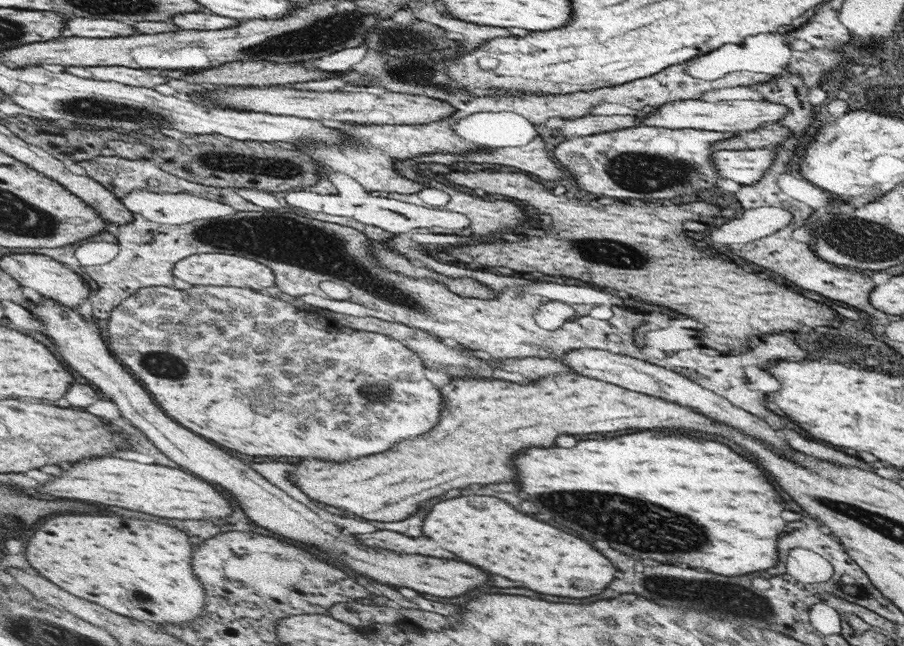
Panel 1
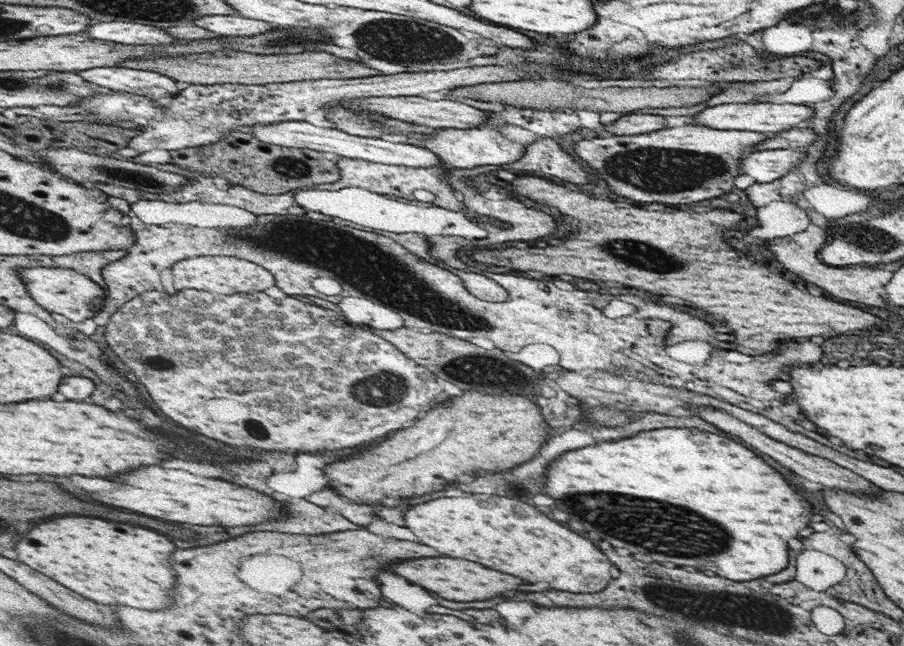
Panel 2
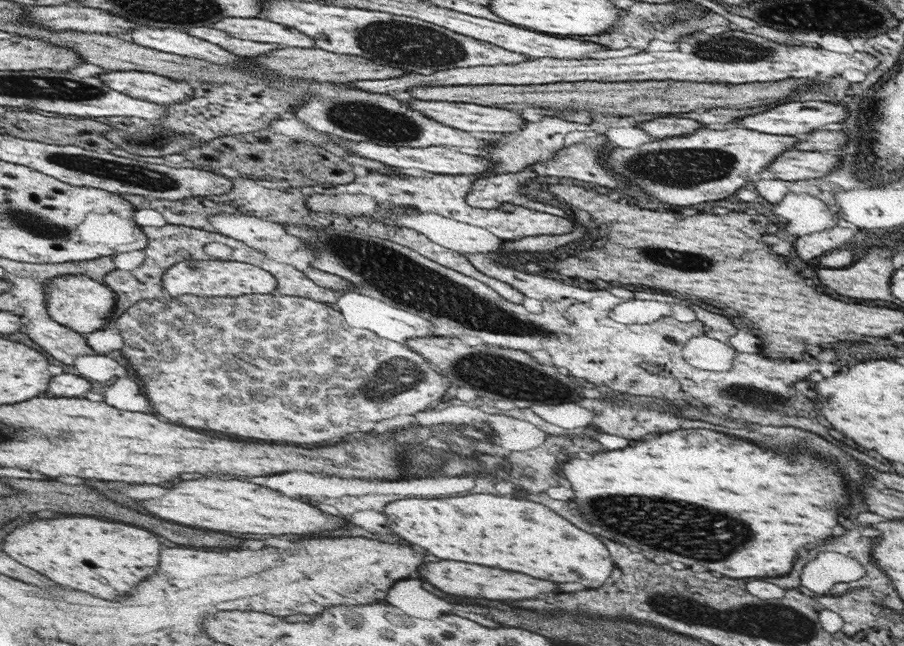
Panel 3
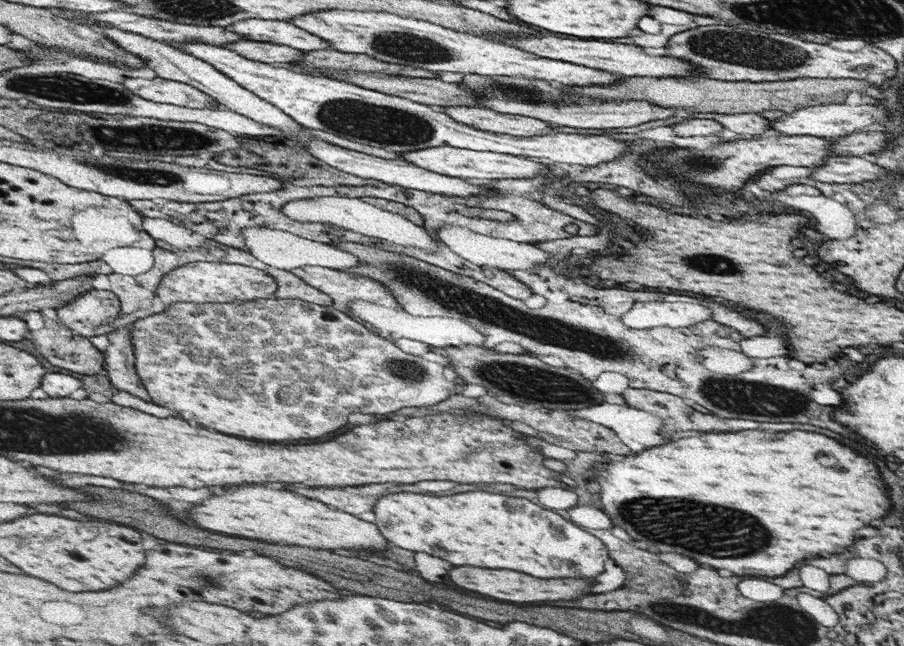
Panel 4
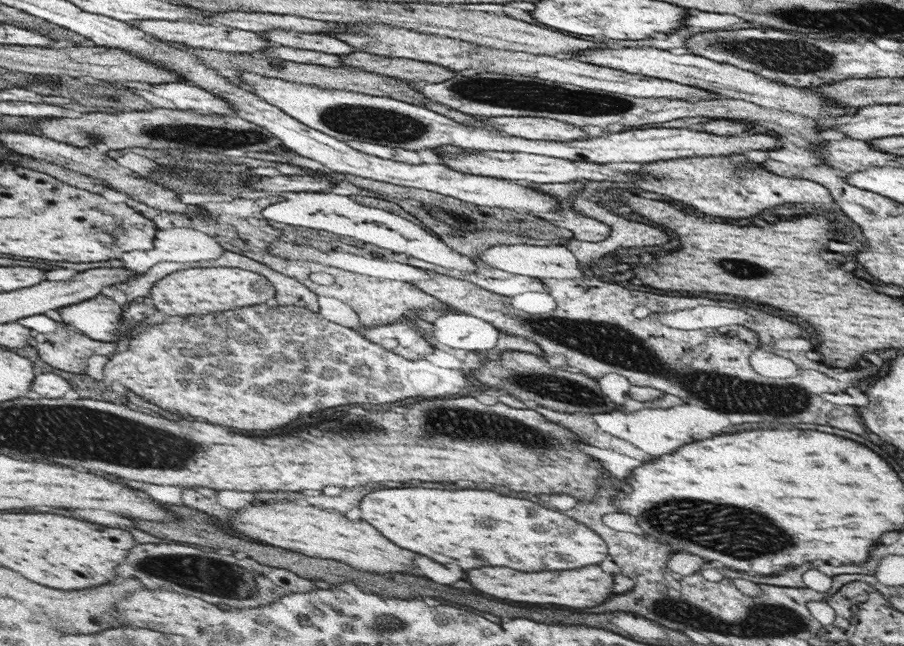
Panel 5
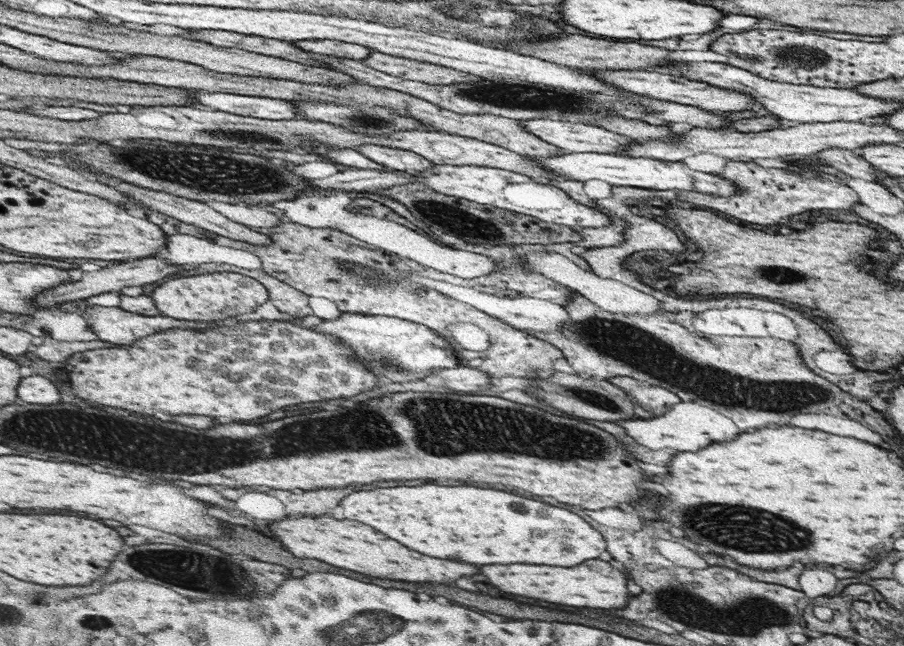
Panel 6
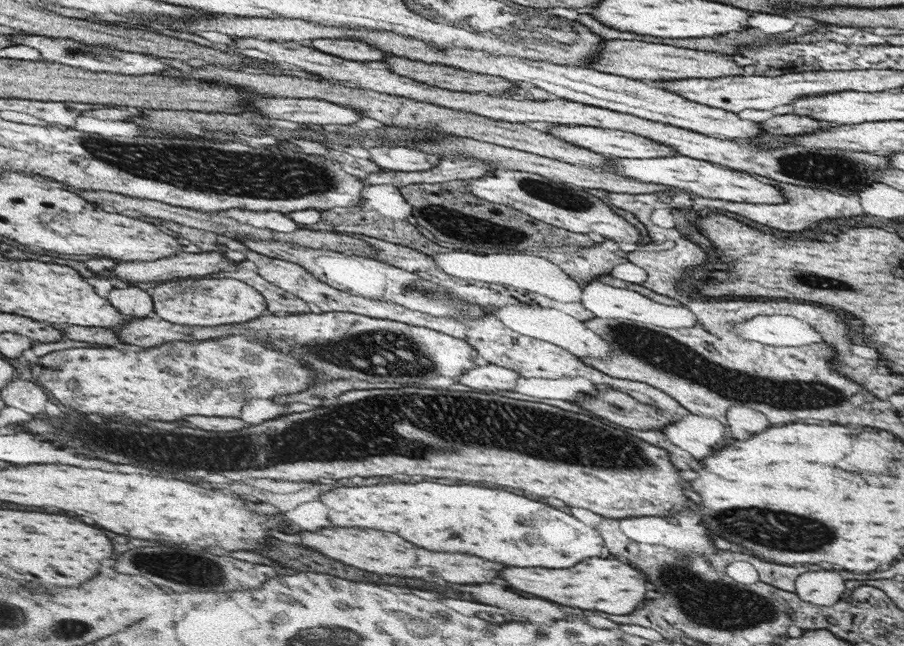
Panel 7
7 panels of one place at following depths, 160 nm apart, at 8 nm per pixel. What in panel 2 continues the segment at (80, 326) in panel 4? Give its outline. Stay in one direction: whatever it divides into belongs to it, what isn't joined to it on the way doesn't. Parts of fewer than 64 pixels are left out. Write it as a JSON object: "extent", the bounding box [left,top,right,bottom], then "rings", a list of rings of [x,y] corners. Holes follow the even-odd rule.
{"extent":[20,268,105,322],"rings":[[[21,268],[20,278],[29,295],[42,307],[54,314],[62,314],[72,322],[93,318],[105,302],[105,291],[86,275],[68,268]]]}

